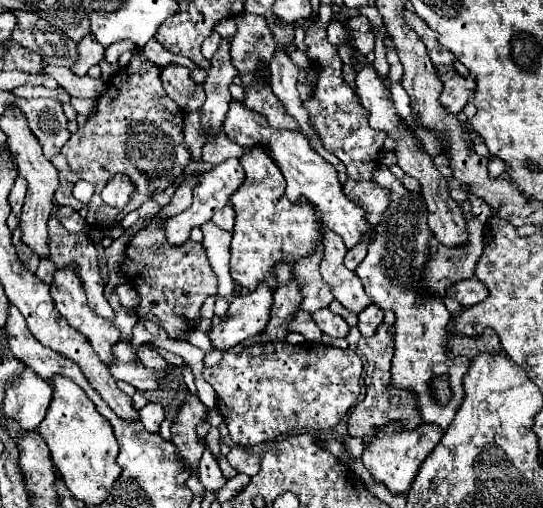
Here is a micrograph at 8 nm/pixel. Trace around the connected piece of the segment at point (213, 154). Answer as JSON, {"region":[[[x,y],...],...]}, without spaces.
{"region":[[[223,129],[217,133],[217,137],[209,139],[205,145],[203,145],[203,163],[207,165],[215,165],[215,163],[221,163],[229,157],[241,157],[245,149],[233,141],[229,141],[223,133]]]}

